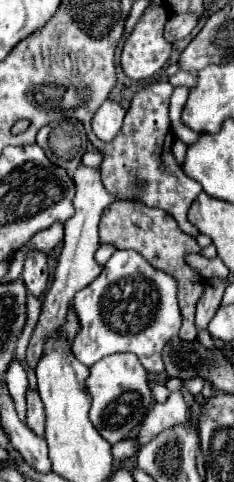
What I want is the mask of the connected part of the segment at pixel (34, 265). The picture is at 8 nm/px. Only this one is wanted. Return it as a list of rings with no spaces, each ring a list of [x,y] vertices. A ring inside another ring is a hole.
[[[30,252],[26,256],[22,280],[24,280],[24,286],[28,288],[30,294],[34,294],[36,298],[42,296],[42,292],[46,290],[46,284],[48,284],[46,254],[42,254],[42,252]]]

